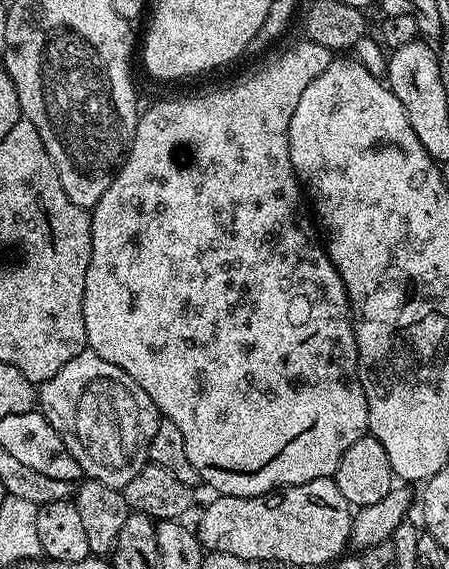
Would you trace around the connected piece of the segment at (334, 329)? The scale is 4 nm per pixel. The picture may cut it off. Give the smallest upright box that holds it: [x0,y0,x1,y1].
[84,39,368,496]

